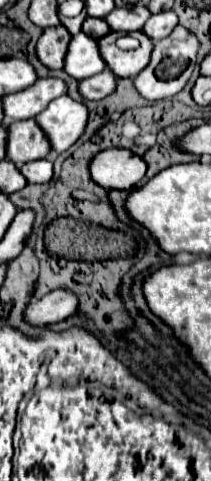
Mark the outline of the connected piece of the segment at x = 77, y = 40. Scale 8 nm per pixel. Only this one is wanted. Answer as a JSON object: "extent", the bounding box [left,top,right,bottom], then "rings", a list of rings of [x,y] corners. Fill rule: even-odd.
{"extent":[63,32,105,80],"rings":[[[83,32],[73,36],[71,44],[69,44],[69,52],[65,56],[65,68],[63,70],[69,76],[73,76],[75,80],[83,80],[83,78],[89,78],[93,74],[103,72],[105,62],[101,60],[97,42]]]}

